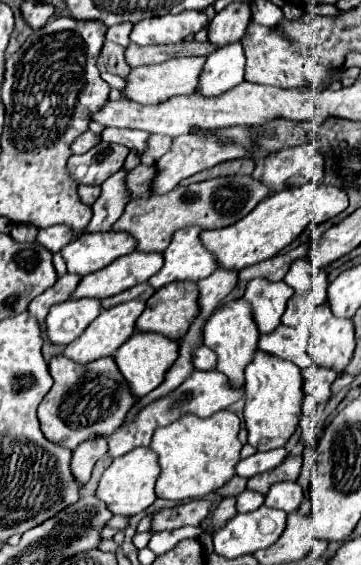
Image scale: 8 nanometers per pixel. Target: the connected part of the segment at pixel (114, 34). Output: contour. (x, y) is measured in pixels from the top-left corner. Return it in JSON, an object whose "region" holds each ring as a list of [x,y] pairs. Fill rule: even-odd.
{"region":[[[117,24],[117,26],[111,26],[111,28],[107,28],[105,38],[107,38],[109,42],[127,46],[127,44],[129,44],[129,32],[131,32],[131,28],[133,28],[131,24]]]}

